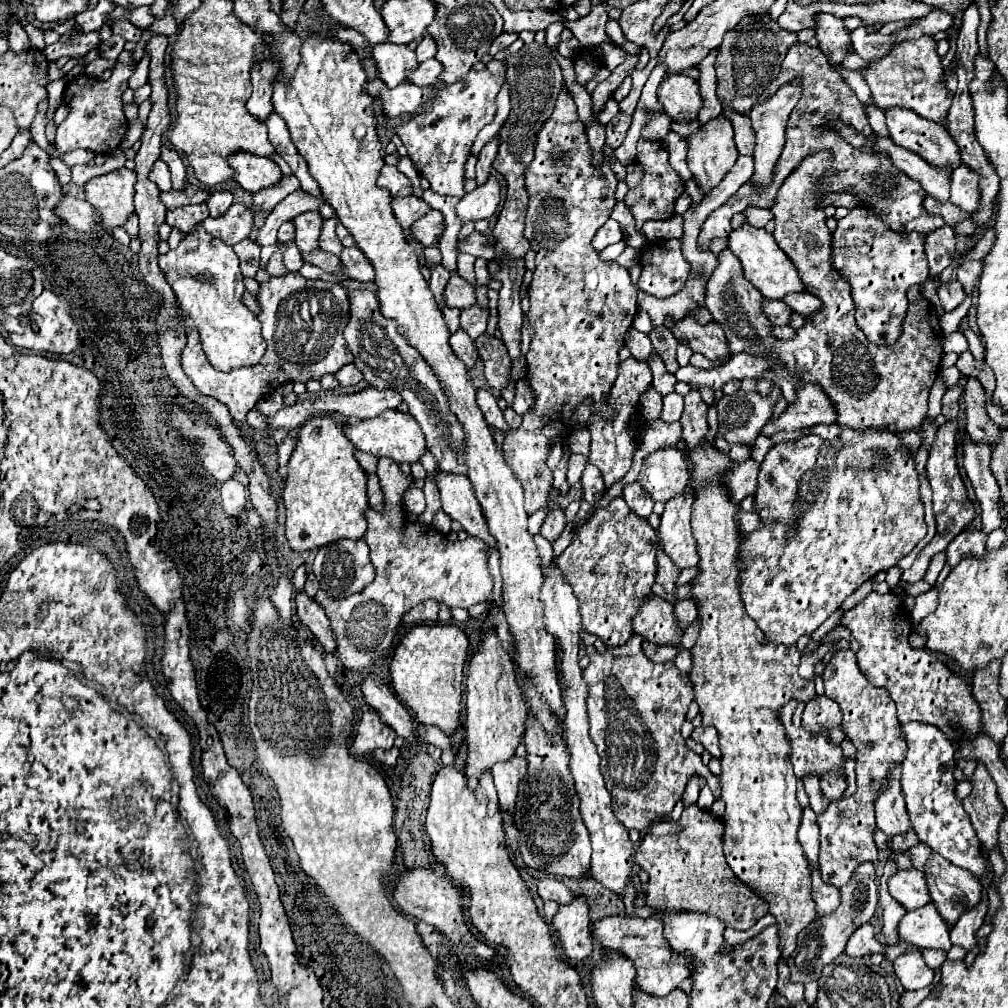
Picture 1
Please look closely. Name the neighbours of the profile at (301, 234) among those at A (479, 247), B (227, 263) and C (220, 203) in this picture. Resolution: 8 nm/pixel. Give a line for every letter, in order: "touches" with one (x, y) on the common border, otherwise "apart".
A: apart
B: apart
C: apart

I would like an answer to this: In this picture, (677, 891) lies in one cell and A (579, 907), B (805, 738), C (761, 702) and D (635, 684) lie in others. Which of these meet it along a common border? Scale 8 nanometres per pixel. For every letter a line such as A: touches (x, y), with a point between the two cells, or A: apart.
A: apart
B: apart
C: touches (734, 873)
D: touches (658, 821)

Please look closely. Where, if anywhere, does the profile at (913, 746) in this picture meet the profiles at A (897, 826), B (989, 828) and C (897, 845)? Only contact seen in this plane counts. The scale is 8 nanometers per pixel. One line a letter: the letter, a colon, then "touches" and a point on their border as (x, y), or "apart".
A: touches (903, 797)
B: touches (970, 820)
C: touches (915, 834)

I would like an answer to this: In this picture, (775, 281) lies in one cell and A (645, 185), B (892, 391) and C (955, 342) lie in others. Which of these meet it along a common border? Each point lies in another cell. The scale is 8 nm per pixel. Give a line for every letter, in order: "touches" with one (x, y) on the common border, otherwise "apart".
A: apart
B: touches (790, 261)
C: apart

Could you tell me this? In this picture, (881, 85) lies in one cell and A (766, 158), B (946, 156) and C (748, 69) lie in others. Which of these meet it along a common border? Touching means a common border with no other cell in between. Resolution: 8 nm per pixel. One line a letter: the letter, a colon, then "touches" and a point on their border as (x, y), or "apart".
A: apart
B: touches (915, 114)
C: apart

